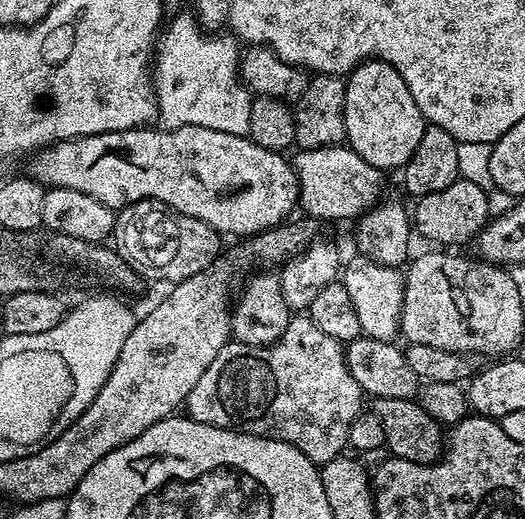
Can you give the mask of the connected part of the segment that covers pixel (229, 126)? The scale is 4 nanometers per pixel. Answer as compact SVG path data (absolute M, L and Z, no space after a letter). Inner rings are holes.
M180 16L179 24L170 22L175 28L167 24L165 31L158 37L157 59L153 64L153 95L158 123L163 123L160 125L167 130L181 126L205 126L218 132L246 134L249 130L249 106L253 96L247 85L239 79L241 52L240 49L235 49L236 41L230 35L219 37L215 36L219 34L204 34L201 28L191 28L191 24L183 24Z

